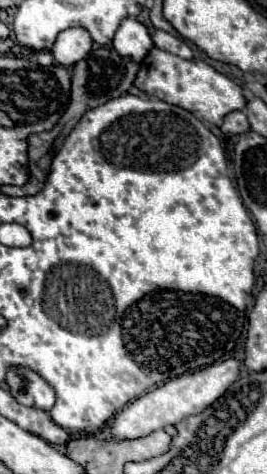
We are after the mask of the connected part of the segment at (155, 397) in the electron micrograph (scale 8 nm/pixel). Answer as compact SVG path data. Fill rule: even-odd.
M228 358L228 360L222 360L222 362L214 362L212 366L198 370L194 374L182 374L182 376L166 382L164 386L154 388L152 392L140 396L138 400L128 404L124 410L120 410L114 416L112 438L118 440L118 442L144 438L144 436L148 436L156 430L162 430L166 426L174 426L188 416L200 414L214 400L218 400L230 388L232 382L238 380L238 374L240 374L240 362L234 360L234 358Z

